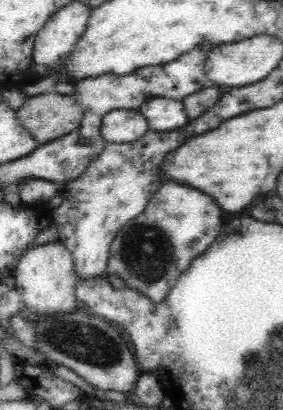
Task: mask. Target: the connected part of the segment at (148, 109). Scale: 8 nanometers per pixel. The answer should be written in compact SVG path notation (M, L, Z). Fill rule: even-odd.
M164 96L145 99L138 110L146 117L152 131L170 131L188 122L183 101Z

